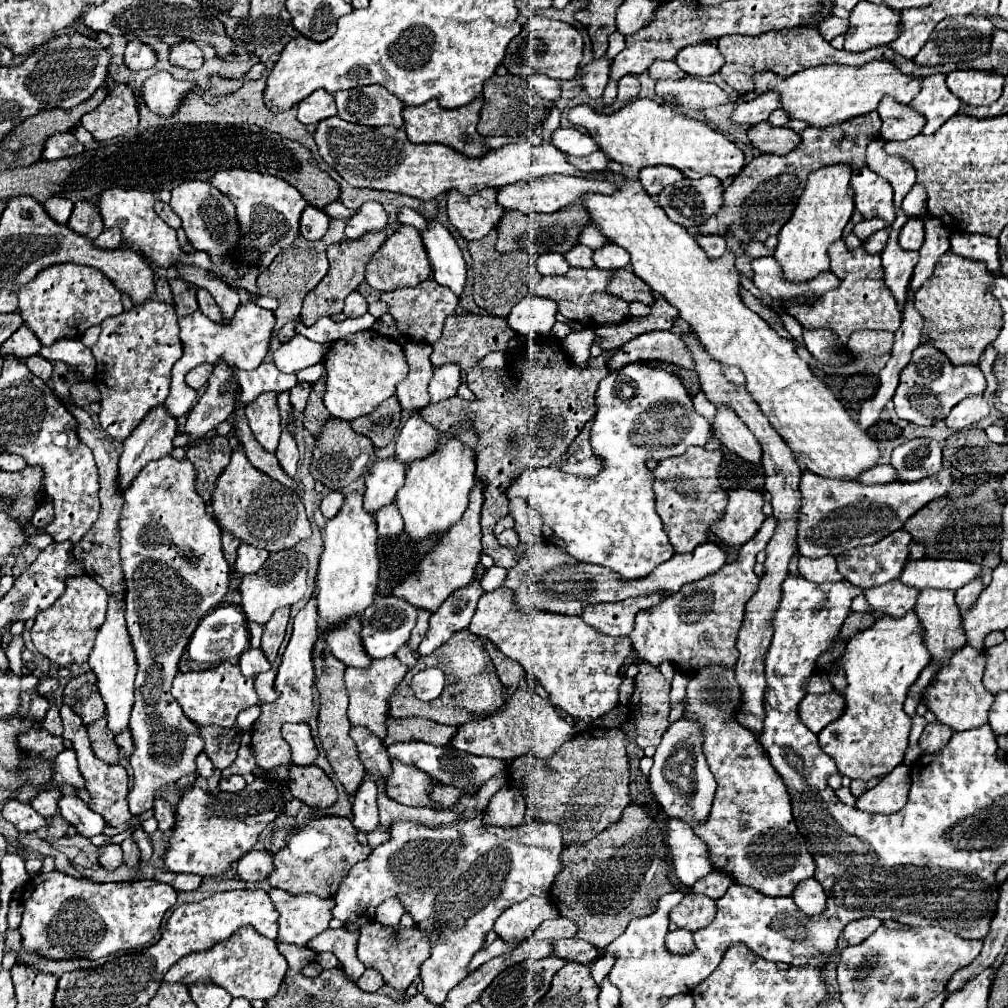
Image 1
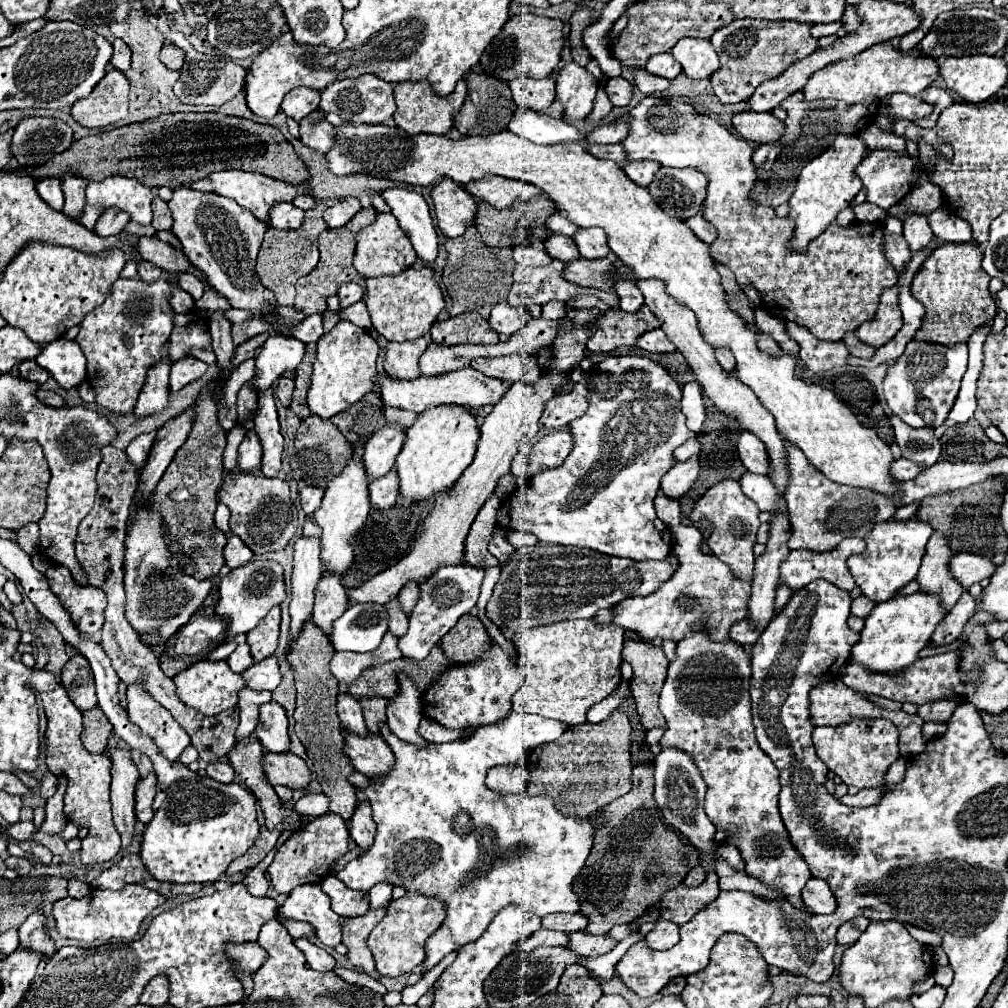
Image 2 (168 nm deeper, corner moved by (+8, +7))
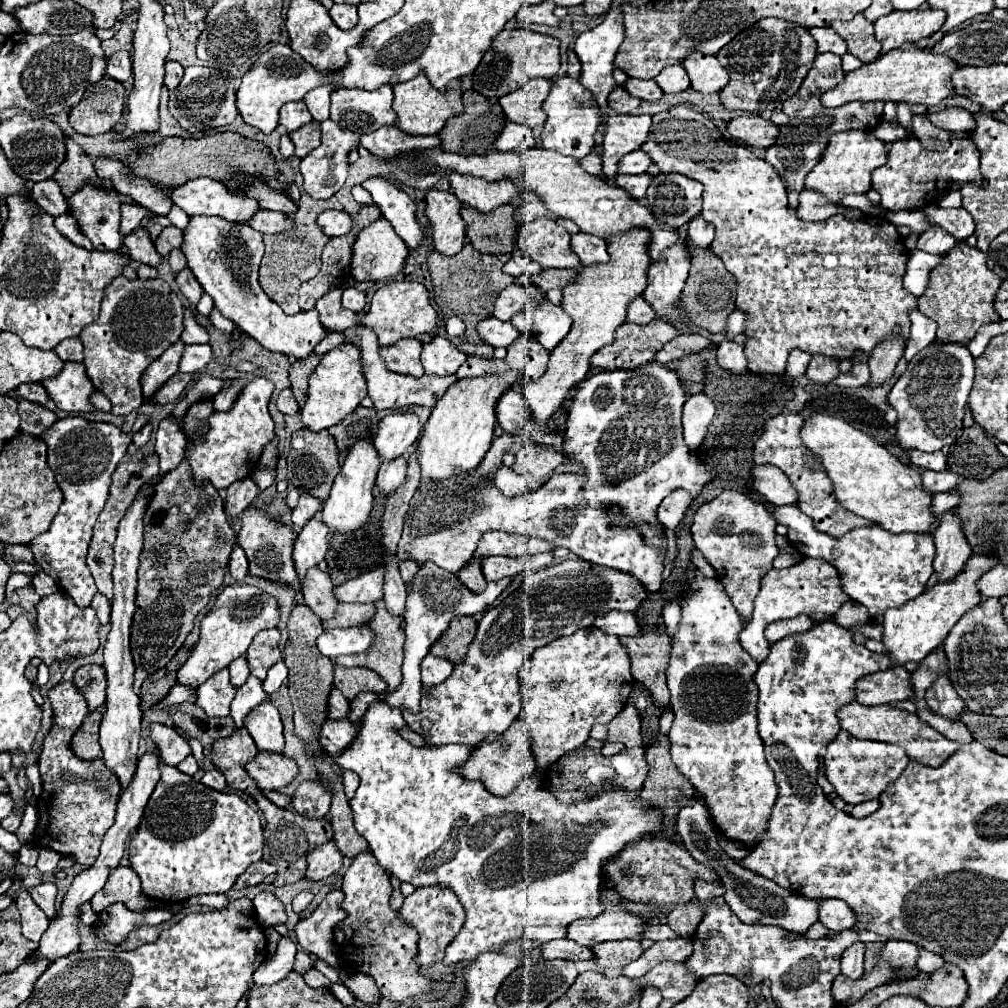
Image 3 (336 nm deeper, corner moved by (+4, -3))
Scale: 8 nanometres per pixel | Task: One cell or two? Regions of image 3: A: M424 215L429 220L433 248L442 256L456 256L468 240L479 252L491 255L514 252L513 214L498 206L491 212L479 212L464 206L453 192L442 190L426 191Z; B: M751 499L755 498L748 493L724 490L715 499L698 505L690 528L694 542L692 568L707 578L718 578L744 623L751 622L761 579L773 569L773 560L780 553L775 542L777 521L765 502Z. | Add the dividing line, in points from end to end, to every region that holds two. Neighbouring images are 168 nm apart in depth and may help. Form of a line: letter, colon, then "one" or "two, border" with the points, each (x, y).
A: two, border (462, 205), (459, 212), (465, 224), (465, 237), (467, 239)
B: two, border (694, 547), (714, 569), (716, 576)

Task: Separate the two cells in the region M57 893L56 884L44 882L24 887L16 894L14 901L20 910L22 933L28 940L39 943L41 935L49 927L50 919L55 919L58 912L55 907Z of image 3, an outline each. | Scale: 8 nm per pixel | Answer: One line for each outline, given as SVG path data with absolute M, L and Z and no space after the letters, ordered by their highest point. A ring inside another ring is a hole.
M44 882L33 887L27 887L30 897L35 904L43 910L44 914L50 919L55 919L57 910L55 907L55 899L57 896L57 885L51 882Z
M25 887L16 894L14 901L17 902L17 907L20 910L23 936L32 942L39 943L41 935L49 927L50 918L35 904Z

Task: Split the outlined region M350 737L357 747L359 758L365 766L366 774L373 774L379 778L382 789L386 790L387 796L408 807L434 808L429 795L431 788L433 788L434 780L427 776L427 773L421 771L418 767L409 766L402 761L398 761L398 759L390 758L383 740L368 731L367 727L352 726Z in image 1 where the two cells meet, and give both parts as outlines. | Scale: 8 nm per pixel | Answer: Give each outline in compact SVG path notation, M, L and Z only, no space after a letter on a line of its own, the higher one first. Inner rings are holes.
M352 726L350 737L357 747L366 774L375 775L383 784L384 776L390 775L392 770L390 756L383 740L364 726Z
M390 758L391 773L384 776L382 789L391 797L408 807L432 807L430 791L434 780L418 767L409 766L398 759Z

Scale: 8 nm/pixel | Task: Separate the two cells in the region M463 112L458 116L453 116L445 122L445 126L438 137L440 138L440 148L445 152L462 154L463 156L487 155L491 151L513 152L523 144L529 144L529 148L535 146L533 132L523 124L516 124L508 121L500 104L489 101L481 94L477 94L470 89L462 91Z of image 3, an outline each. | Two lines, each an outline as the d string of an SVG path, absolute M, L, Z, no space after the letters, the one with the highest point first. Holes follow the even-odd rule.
M470 89L462 91L463 112L458 116L453 116L445 122L445 126L438 137L440 138L440 148L445 152L462 154L463 156L487 155L494 150L497 137L504 130L503 126L508 121L500 104L489 101L481 94L477 94Z
M507 121L503 128L504 130L497 137L497 141L495 141L495 150L499 150L499 152L513 152L513 150L517 150L523 144L529 144L529 148L535 146L534 134L527 126Z

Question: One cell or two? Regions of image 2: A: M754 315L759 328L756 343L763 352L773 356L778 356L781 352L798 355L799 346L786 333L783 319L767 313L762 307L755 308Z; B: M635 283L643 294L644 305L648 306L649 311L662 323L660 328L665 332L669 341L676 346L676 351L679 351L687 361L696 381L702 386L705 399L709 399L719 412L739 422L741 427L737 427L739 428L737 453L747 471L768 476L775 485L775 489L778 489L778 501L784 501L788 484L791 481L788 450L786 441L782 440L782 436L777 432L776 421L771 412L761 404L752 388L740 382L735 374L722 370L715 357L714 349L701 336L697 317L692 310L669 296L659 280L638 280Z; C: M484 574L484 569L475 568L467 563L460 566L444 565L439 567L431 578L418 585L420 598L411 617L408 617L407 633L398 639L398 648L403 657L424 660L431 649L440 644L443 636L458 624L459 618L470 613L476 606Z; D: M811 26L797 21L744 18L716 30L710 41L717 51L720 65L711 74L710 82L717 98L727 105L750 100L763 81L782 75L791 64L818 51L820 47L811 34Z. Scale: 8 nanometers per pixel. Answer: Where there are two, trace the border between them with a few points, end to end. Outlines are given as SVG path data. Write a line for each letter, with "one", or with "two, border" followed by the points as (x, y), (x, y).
A: two, border (759, 331), (767, 333), (778, 344), (781, 351)
B: two, border (739, 430), (750, 431), (764, 445), (769, 467), (767, 474)
C: one
D: one

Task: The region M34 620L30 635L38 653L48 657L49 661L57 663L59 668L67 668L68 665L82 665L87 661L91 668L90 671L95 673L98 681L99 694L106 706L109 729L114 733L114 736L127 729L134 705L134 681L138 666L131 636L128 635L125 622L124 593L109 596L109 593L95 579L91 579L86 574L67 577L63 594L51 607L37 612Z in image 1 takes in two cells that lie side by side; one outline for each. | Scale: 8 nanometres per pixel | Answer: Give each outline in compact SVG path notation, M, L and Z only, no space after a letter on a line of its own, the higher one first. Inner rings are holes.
M86 574L67 577L63 594L51 607L37 612L30 629L31 639L38 653L57 663L59 668L88 662L96 635L106 621L109 598L109 593Z
M124 593L110 595L106 621L96 635L88 665L98 681L99 694L106 706L108 727L116 736L129 726L130 713L134 705L134 681L138 670L131 636L128 635L125 622Z

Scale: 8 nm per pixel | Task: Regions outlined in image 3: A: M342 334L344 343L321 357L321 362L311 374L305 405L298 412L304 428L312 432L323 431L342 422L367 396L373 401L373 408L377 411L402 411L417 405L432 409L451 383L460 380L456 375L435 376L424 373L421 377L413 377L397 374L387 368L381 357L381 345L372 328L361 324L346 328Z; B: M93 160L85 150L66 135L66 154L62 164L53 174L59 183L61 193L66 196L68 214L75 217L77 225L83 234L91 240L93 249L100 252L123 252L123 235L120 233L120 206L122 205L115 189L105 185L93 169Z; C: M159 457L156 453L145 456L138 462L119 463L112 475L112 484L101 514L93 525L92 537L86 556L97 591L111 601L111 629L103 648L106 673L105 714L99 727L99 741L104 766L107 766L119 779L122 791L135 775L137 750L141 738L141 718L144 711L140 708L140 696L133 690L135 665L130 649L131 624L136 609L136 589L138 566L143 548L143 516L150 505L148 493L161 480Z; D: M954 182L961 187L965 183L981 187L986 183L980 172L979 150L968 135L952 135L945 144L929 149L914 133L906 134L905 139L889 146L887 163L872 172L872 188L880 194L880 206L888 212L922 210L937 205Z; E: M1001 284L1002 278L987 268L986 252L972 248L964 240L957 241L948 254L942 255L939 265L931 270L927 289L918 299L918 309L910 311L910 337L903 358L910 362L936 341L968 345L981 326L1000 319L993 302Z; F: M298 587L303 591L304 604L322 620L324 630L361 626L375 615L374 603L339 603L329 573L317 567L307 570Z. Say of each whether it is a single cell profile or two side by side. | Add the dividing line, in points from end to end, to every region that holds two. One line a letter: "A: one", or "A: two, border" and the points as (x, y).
A: two, border (344, 343), (351, 343), (359, 352), (361, 370), (367, 383), (368, 395)
B: two, border (104, 185), (89, 181), (66, 197)
C: two, border (157, 475), (147, 481), (137, 491), (118, 524), (112, 545), (111, 601)
D: one
E: two, border (918, 308), (935, 323), (937, 340)
F: two, border (339, 603), (334, 610), (333, 616), (328, 620), (322, 621)

